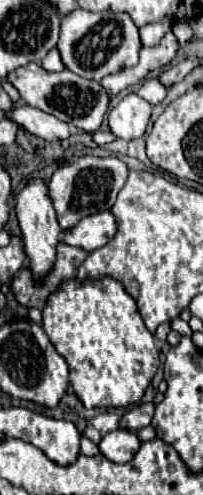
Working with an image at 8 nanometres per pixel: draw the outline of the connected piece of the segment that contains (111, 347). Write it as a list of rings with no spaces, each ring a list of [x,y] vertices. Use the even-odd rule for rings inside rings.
[[[111,277],[103,279],[71,279],[63,283],[49,299],[43,309],[43,329],[49,335],[57,353],[69,365],[69,383],[77,399],[87,407],[127,407],[141,401],[149,387],[157,367],[159,351],[153,343],[153,335],[147,331],[135,301],[127,295],[123,285]]]

